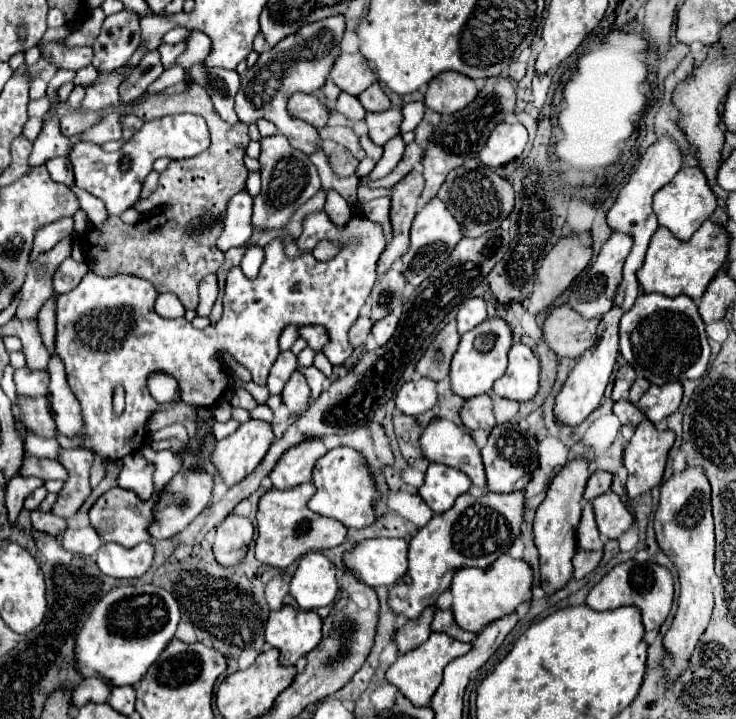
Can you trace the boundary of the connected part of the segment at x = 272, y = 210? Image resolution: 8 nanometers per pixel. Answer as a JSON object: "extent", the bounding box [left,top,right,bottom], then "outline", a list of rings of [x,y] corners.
{"extent":[252,134,322,230],"outline":[[[282,134],[262,138],[262,152],[258,162],[262,174],[262,190],[254,198],[252,226],[256,230],[284,230],[294,212],[322,188],[318,170],[310,158],[304,152],[294,150]]]}

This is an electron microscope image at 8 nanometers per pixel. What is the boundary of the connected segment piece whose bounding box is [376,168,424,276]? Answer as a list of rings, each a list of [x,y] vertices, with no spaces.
[[[414,168],[392,186],[392,206],[390,206],[390,224],[392,224],[392,242],[386,244],[378,260],[378,276],[384,274],[398,258],[404,256],[410,248],[410,224],[418,212],[418,198],[424,188],[424,178],[420,168]]]

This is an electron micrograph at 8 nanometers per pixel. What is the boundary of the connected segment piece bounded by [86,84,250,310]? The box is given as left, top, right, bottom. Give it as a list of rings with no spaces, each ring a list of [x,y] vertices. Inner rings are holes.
[[[188,84],[188,92],[184,94],[150,96],[136,104],[132,112],[144,122],[148,122],[150,116],[160,114],[202,114],[208,124],[212,144],[206,152],[190,160],[174,160],[168,170],[160,174],[158,188],[174,188],[174,194],[164,210],[136,226],[126,226],[118,216],[110,216],[102,228],[94,228],[90,232],[86,254],[96,260],[96,274],[134,274],[152,282],[160,294],[172,292],[188,310],[196,310],[200,280],[208,274],[214,274],[224,262],[224,252],[220,252],[214,242],[224,226],[222,218],[226,212],[226,204],[236,192],[246,186],[248,170],[242,156],[250,142],[248,126],[244,126],[242,122],[226,124],[218,116],[210,96],[198,84]]]

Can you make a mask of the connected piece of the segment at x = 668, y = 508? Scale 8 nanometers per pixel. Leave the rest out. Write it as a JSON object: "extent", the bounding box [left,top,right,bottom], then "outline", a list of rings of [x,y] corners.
{"extent":[654,466,714,680],"outline":[[[686,466],[682,472],[672,474],[660,488],[660,504],[654,516],[654,530],[656,530],[656,540],[660,544],[660,548],[664,550],[664,554],[674,562],[676,570],[678,570],[678,578],[680,578],[680,598],[678,598],[678,610],[674,616],[674,622],[670,626],[670,630],[664,636],[664,648],[672,658],[672,664],[668,668],[668,676],[672,680],[676,680],[688,664],[688,658],[692,656],[692,650],[698,642],[698,638],[702,636],[702,632],[706,630],[710,616],[712,616],[712,606],[714,606],[714,598],[712,598],[712,576],[714,576],[714,522],[712,522],[712,504],[710,504],[710,484],[708,484],[708,476],[704,476],[702,468],[696,466]]]}

